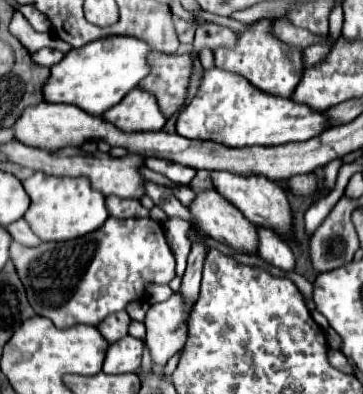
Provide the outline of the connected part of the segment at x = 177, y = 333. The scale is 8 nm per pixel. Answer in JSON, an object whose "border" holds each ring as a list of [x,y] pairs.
{"border":[[[174,293],[168,301],[150,305],[146,325],[146,345],[156,367],[164,367],[172,355],[176,355],[186,341],[186,319],[190,309],[184,309],[180,293]]]}

